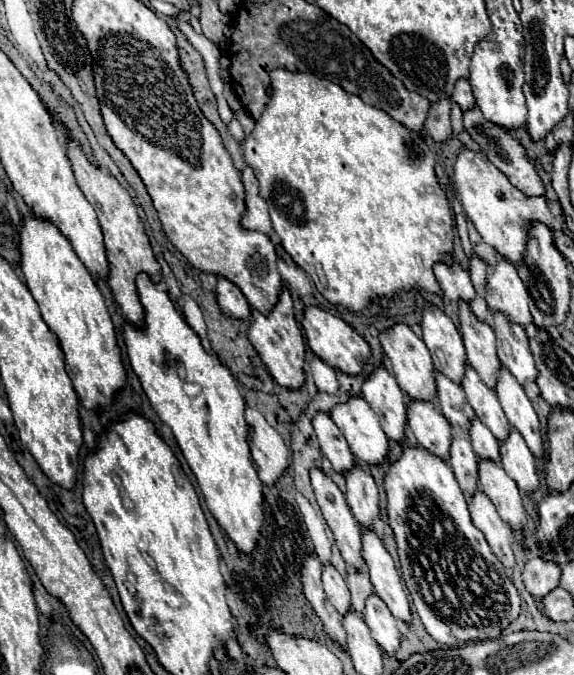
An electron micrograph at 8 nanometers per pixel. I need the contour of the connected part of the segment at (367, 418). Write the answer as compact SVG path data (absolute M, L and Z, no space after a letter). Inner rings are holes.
M350 397L348 403L336 405L330 413L348 441L348 447L358 461L380 465L388 455L388 437L380 427L378 415L362 397Z

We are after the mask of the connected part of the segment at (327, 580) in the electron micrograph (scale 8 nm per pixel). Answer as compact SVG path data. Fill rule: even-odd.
M324 565L322 583L324 583L324 591L326 591L330 603L336 607L336 611L340 615L346 615L350 611L352 603L350 603L350 589L348 589L344 577L332 565Z

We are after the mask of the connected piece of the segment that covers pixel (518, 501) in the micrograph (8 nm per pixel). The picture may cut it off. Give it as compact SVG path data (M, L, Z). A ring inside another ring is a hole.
M480 461L480 481L478 489L488 495L494 503L498 515L514 529L520 531L526 527L526 511L522 507L522 497L516 483L504 473L500 463Z

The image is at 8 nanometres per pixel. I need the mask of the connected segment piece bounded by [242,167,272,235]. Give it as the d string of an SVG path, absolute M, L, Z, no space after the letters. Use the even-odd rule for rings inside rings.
M246 167L242 171L242 181L246 187L246 213L242 217L242 225L246 229L262 231L266 235L272 233L272 223L268 215L268 203L258 193L258 179L254 177L254 171Z

